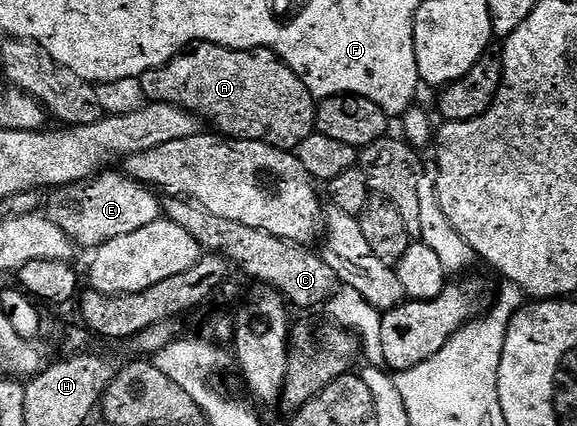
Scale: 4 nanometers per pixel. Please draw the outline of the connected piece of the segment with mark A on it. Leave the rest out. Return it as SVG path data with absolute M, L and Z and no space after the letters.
M198 42L186 49L184 52L172 58L167 64L163 64L159 68L154 70L148 70L145 74L142 74L140 79L142 95L149 102L166 102L171 106L180 107L182 110L186 110L189 114L196 116L198 119L210 122L214 126L212 129L216 131L218 135L224 136L229 140L244 140L247 142L268 142L270 146L273 146L277 150L283 150L286 152L296 151L297 145L303 140L307 140L307 136L311 136L315 132L315 119L317 117L317 108L315 105L315 99L312 94L308 94L305 90L304 84L297 79L295 74L291 72L288 64L282 62L278 58L277 54L273 50L265 50L262 46L257 46L253 50L232 50L226 46L220 46L219 44L211 44L210 42Z

